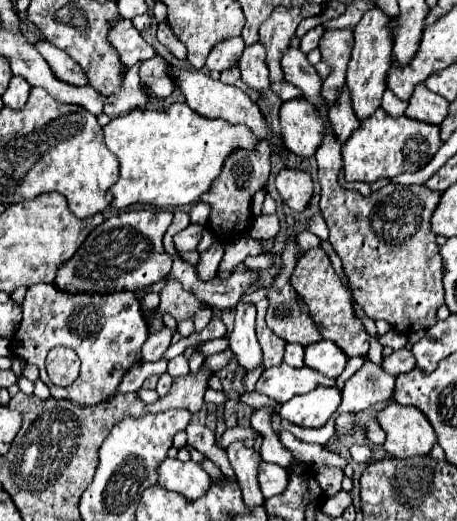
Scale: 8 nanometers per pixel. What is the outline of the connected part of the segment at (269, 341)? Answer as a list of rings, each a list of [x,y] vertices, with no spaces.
[[[262,299],[256,303],[256,337],[258,337],[258,343],[260,343],[262,353],[264,353],[264,367],[270,369],[270,367],[276,367],[282,363],[286,343],[282,339],[278,339],[268,329],[268,325],[264,321],[266,309],[268,309],[268,299]]]

